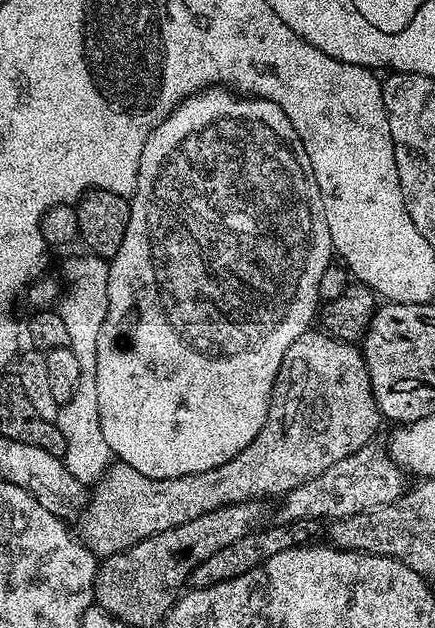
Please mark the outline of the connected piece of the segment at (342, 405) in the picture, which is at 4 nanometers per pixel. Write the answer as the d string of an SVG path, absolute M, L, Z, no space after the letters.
M324 331L304 333L295 339L295 343L291 343L291 347L287 347L287 355L283 355L283 363L271 391L267 419L259 435L255 435L255 439L251 439L251 443L247 443L239 455L211 471L167 479L148 477L143 475L143 471L135 471L135 467L122 461L110 464L101 480L92 486L87 504L79 514L79 539L97 558L104 559L122 553L124 549L159 531L171 531L179 527L179 523L199 519L199 515L207 515L219 507L265 497L280 498L295 487L315 479L315 475L323 475L323 471L339 463L339 459L347 459L347 455L358 453L364 445L374 440L372 437L380 425L383 425L383 418L373 398L364 352L356 344L330 337Z

